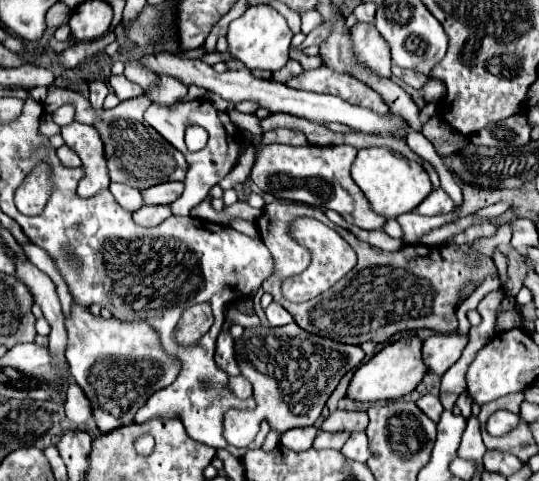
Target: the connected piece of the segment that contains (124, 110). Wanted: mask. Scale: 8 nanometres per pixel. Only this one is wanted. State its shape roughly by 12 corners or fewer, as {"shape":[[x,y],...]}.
{"shape":[[47,87],[47,113],[75,105],[105,143],[111,181],[147,189],[189,165],[143,119],[145,95],[93,111],[81,93]]}

